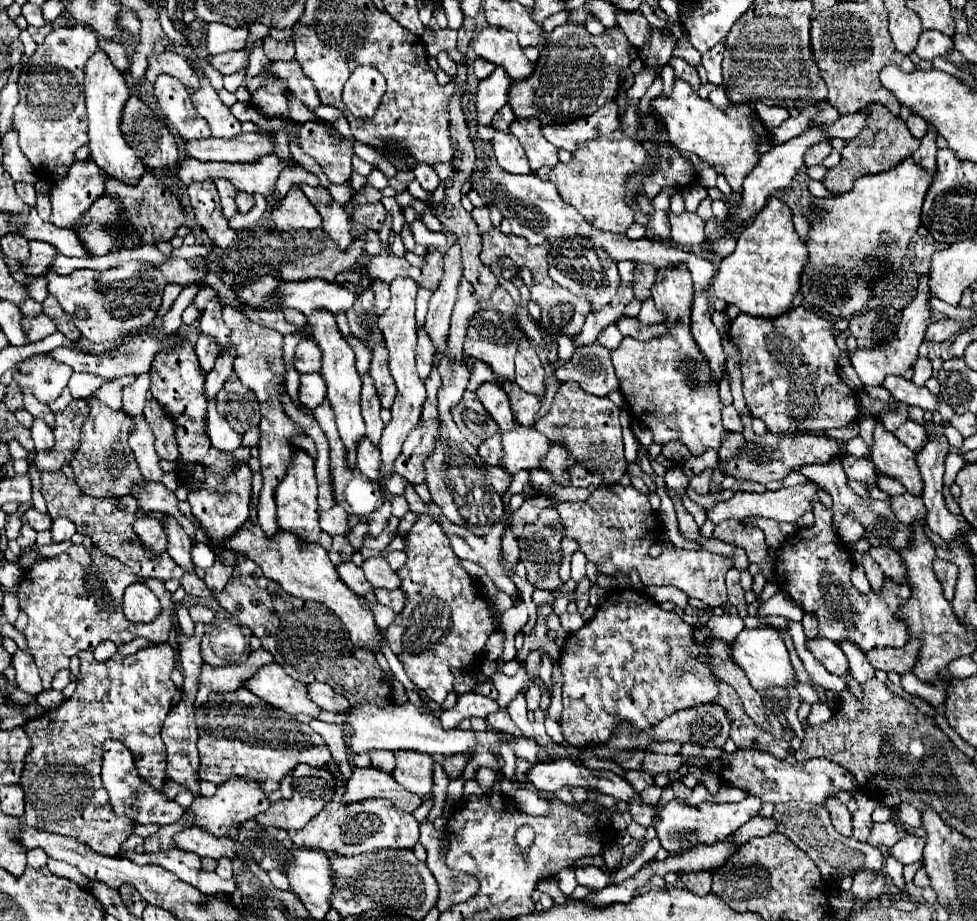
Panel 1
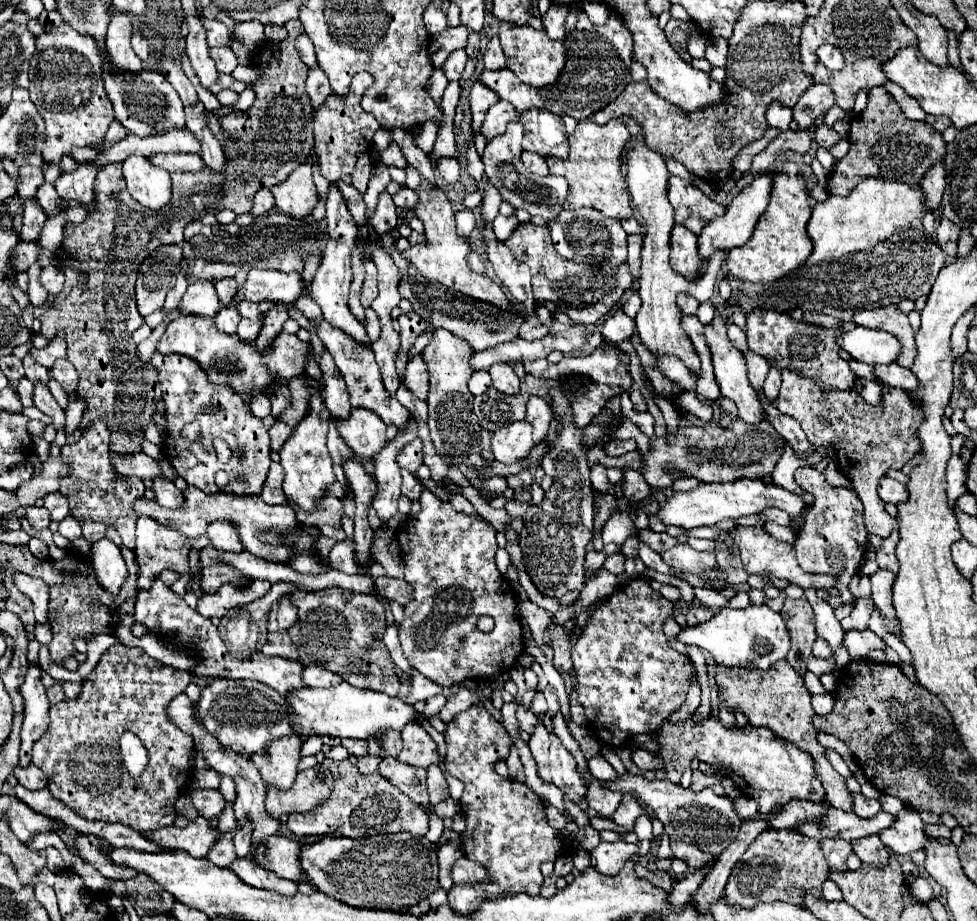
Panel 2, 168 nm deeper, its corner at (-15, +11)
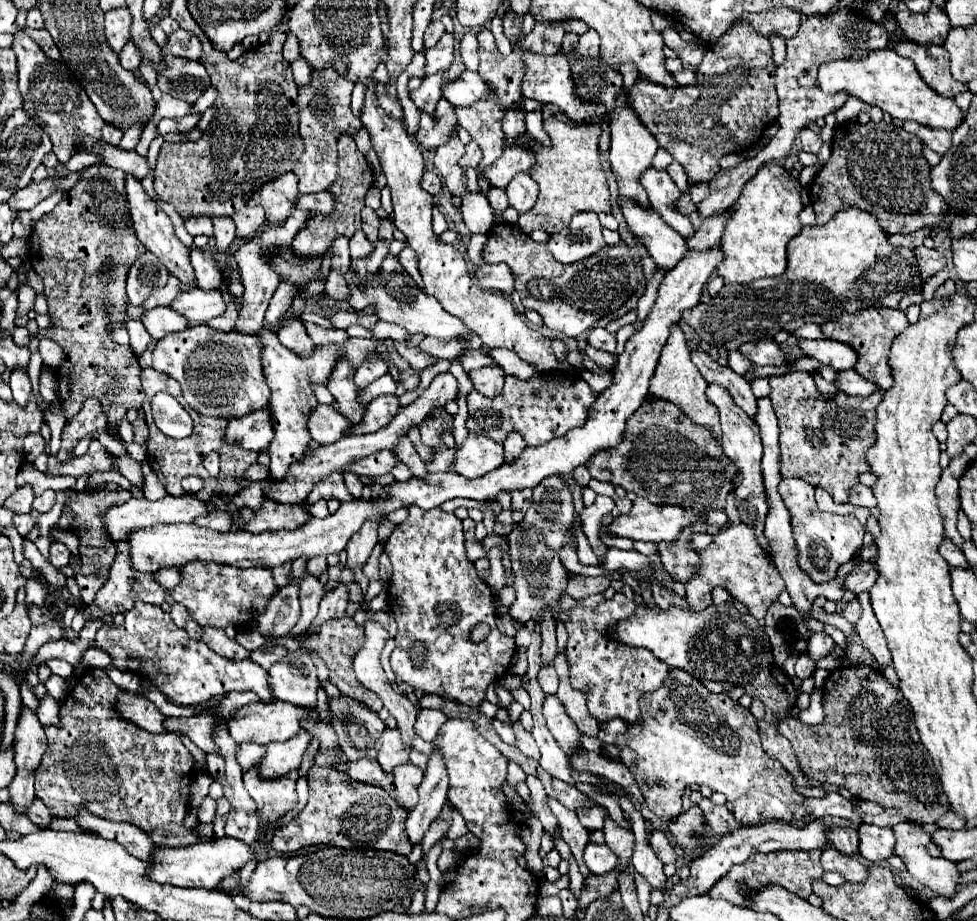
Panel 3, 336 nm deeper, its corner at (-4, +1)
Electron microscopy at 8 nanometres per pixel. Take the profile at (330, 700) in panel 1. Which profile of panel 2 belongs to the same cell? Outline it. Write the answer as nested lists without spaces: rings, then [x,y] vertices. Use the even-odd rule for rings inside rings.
[[[318,666],[304,668],[302,678],[304,678],[306,686],[310,686],[310,688],[330,688],[330,686],[336,686],[342,682],[342,678],[338,674],[332,674],[330,670],[324,670]]]

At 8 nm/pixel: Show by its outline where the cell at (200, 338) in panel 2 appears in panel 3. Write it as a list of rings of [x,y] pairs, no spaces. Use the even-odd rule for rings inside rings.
[[[207,324],[185,328],[183,332],[173,332],[165,336],[161,342],[157,342],[153,350],[153,370],[163,372],[171,378],[175,378],[181,384],[183,398],[187,404],[203,414],[203,416],[215,416],[215,418],[241,418],[253,410],[261,410],[269,402],[269,386],[263,378],[261,370],[261,340],[253,334],[237,334],[237,330],[231,332],[219,332],[213,330]]]

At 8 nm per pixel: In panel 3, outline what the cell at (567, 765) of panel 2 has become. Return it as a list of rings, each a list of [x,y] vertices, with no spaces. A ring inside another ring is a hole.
[[[549,798],[549,806],[551,806],[553,814],[555,814],[557,820],[559,820],[561,836],[563,836],[563,840],[569,844],[569,848],[571,848],[571,852],[573,852],[577,864],[579,864],[579,870],[581,870],[583,874],[587,874],[589,868],[587,868],[585,862],[583,862],[583,848],[585,848],[587,842],[589,842],[589,830],[585,830],[585,826],[581,826],[581,822],[579,822],[579,818],[577,818],[575,812],[565,810],[565,806],[559,806],[557,800]]]

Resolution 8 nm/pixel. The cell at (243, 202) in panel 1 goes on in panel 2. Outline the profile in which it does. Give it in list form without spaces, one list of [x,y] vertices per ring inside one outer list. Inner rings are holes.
[[[262,188],[262,190],[256,192],[256,196],[254,196],[252,214],[254,214],[254,216],[262,216],[262,214],[266,214],[272,206],[274,206],[274,198],[272,198],[270,190],[268,190],[268,188]]]

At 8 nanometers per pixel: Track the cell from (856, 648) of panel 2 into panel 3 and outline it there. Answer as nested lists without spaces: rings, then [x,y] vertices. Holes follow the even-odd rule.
[[[819,632],[819,634],[811,634],[809,646],[807,646],[805,652],[809,654],[809,658],[813,658],[817,662],[817,660],[825,658],[833,648],[835,648],[833,638],[827,636],[827,634],[823,634],[823,632]]]

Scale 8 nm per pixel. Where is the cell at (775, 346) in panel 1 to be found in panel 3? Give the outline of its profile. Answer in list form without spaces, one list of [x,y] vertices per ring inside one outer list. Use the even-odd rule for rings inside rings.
[[[773,340],[749,342],[749,344],[741,346],[739,350],[741,350],[741,354],[743,354],[745,358],[749,358],[751,362],[755,362],[755,366],[767,366],[767,364],[781,366],[781,364],[787,364],[783,352],[779,350],[777,342],[773,342]]]

